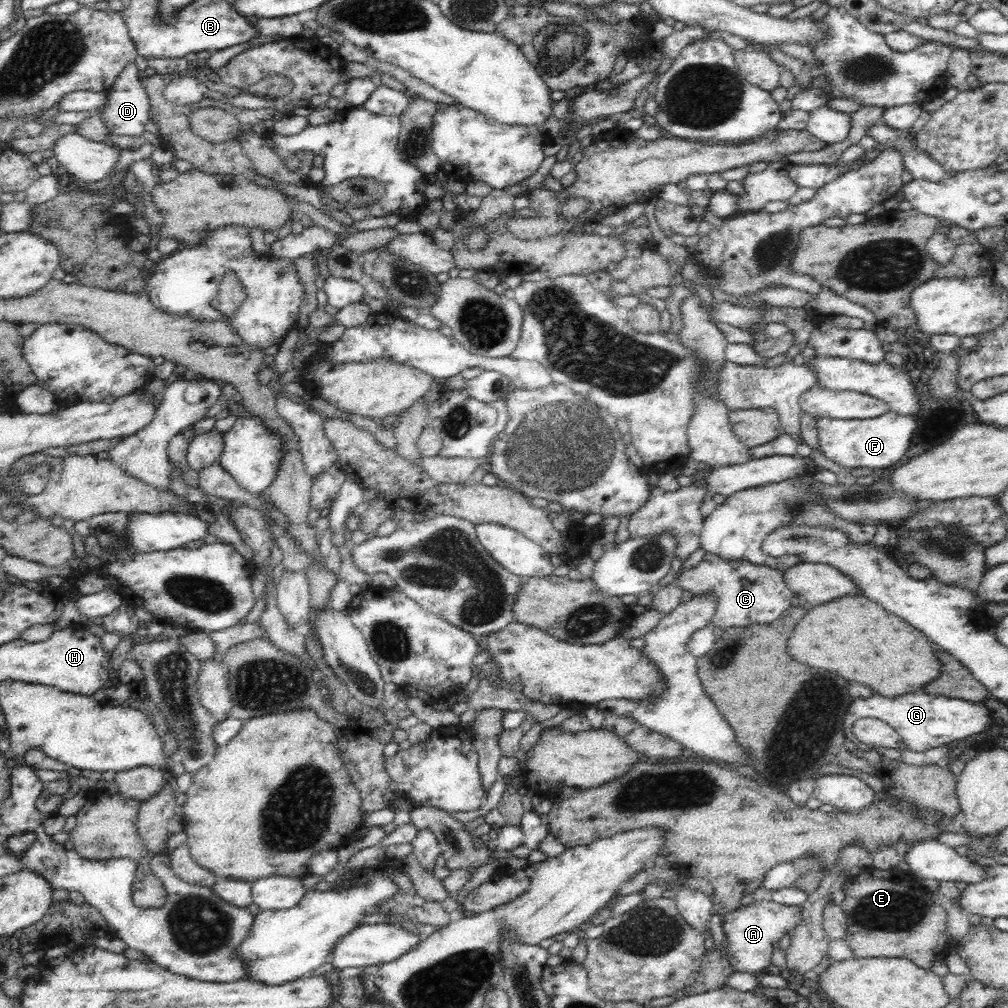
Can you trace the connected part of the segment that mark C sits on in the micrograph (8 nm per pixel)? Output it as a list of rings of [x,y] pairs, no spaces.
[[[707,553],[698,565],[690,570],[682,570],[674,580],[674,584],[693,596],[704,594],[716,596],[718,608],[714,617],[710,618],[709,625],[727,629],[771,623],[790,607],[792,597],[795,595],[787,588],[784,574],[784,571],[766,565],[744,561],[727,562]]]

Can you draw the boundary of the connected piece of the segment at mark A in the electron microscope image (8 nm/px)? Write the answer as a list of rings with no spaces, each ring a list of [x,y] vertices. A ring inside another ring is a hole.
[[[765,898],[748,905],[740,905],[736,910],[724,914],[722,928],[728,942],[728,958],[734,972],[755,973],[772,970],[772,952],[784,934],[792,935],[801,922],[802,906],[788,906]]]

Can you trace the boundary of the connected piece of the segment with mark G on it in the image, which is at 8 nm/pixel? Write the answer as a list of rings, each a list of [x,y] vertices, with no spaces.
[[[924,689],[898,696],[898,698],[886,698],[875,694],[866,700],[854,700],[854,704],[848,708],[844,716],[844,734],[849,747],[853,747],[854,736],[852,728],[858,719],[878,719],[888,723],[898,735],[908,750],[924,752],[930,748],[938,748],[945,744],[964,740],[978,732],[994,729],[994,721],[991,719],[991,711],[982,705],[956,697],[938,696],[928,693]]]

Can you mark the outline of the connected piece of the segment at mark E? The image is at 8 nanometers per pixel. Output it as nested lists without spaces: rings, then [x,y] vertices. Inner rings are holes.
[[[874,869],[852,877],[842,889],[845,897],[841,905],[848,923],[845,939],[852,949],[854,958],[900,957],[922,968],[930,969],[932,962],[943,958],[951,947],[951,936],[947,931],[947,910],[934,901],[930,886],[914,886],[908,874],[903,874],[900,870]]]

